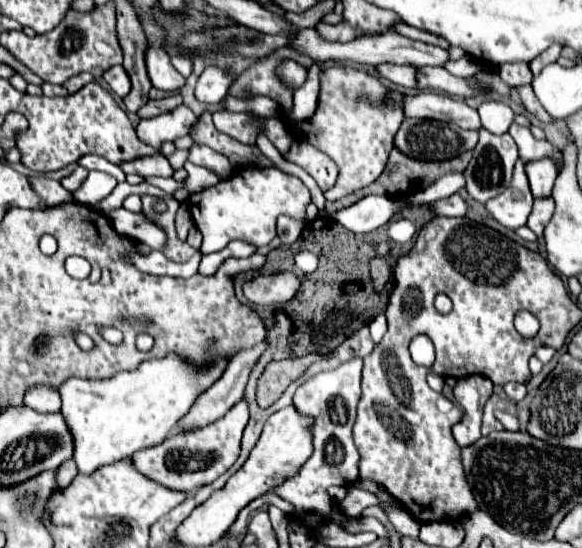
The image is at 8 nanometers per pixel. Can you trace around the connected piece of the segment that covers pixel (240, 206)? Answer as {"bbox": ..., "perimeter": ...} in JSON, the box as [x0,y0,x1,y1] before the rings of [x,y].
{"bbox":[188,168,310,254],"perimeter":[[[244,168],[230,176],[230,180],[222,180],[212,188],[206,188],[202,192],[194,192],[188,196],[188,210],[198,226],[198,230],[204,234],[204,242],[200,252],[212,254],[222,250],[230,240],[246,240],[254,246],[266,246],[276,236],[276,218],[280,214],[288,214],[292,218],[304,218],[304,206],[310,202],[310,192],[304,186],[304,182],[292,174],[286,174],[278,168]]]}

